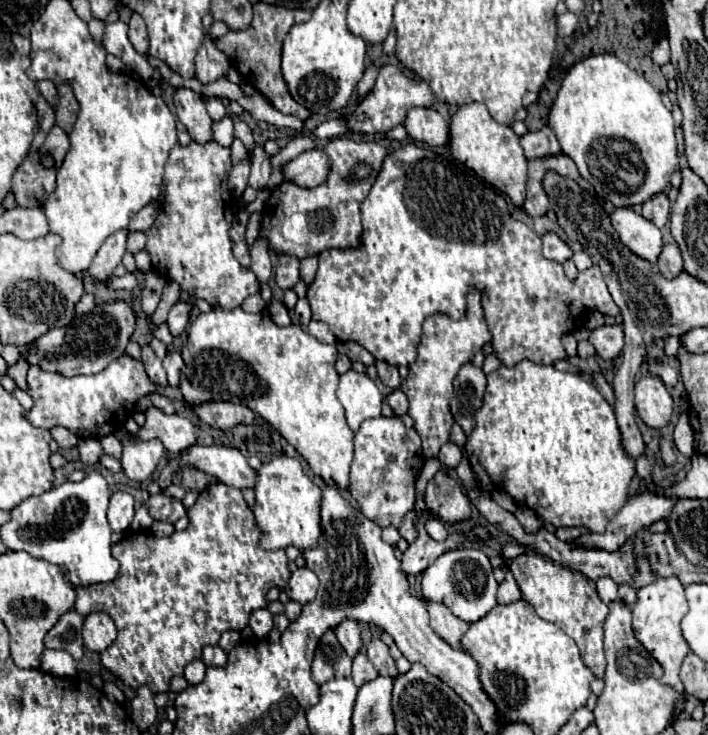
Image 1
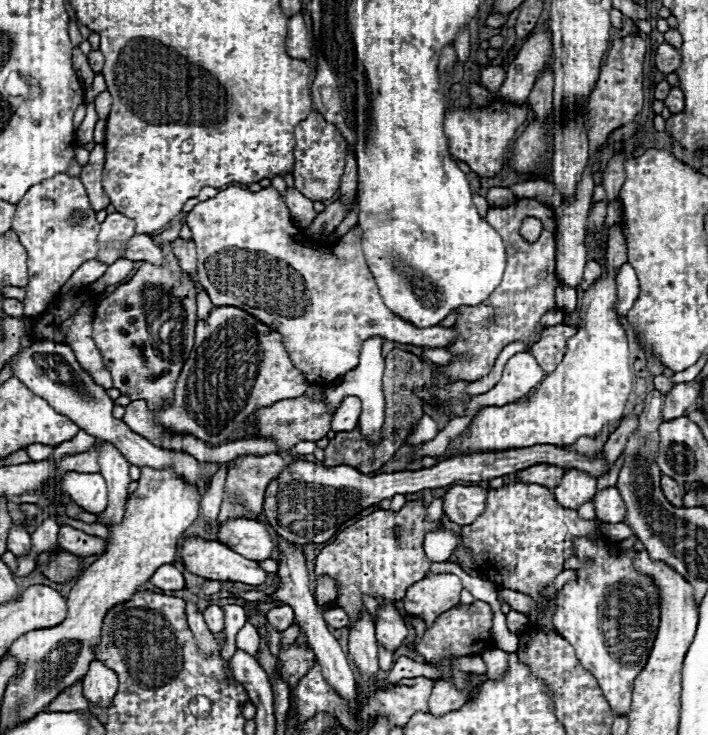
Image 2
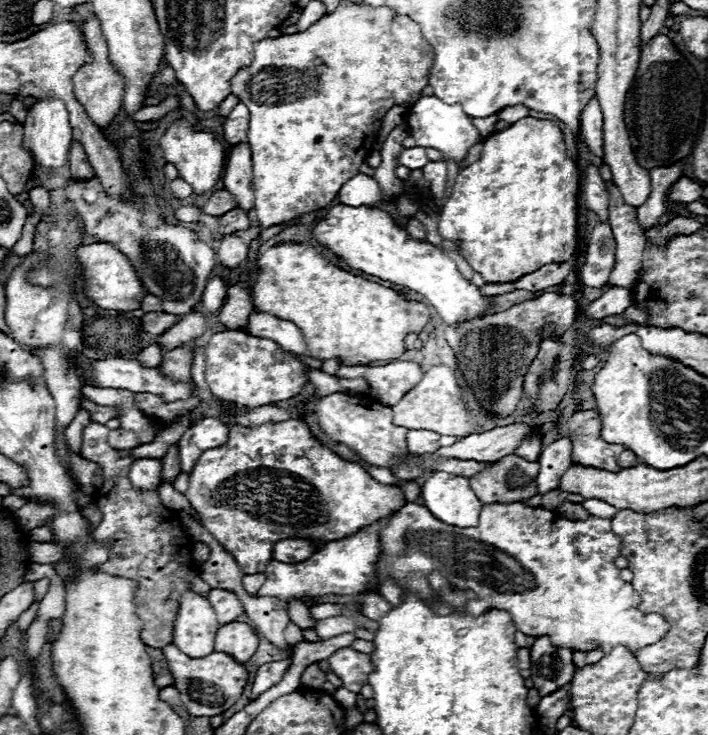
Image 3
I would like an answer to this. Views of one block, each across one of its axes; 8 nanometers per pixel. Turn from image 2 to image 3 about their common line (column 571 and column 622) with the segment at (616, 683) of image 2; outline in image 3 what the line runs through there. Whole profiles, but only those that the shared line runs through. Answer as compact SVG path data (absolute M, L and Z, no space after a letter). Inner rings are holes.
M412 502L412 504L402 506L402 508L392 516L390 524L382 530L382 534L380 534L380 550L382 550L382 552L380 552L380 560L378 560L378 564L376 564L378 582L384 580L388 574L392 574L400 586L420 592L422 598L432 604L432 602L434 602L432 592L430 592L428 584L422 584L422 582L426 582L426 580L424 580L424 578L412 580L410 576L412 576L414 572L422 572L422 574L424 574L424 572L430 572L430 568L440 566L438 570L446 574L446 578L450 580L450 584L452 584L454 588L476 592L478 600L472 600L472 602L468 604L470 614L478 616L478 614L486 612L488 608L506 610L506 612L512 616L516 628L518 628L520 632L524 632L526 636L544 636L544 634L548 634L548 636L552 638L552 644L558 644L558 646L564 646L564 648L570 648L570 650L584 650L584 652L588 652L588 650L592 650L594 646L602 646L602 650L608 652L608 650L612 650L612 646L624 644L624 646L628 646L628 648L634 652L636 648L642 648L642 646L646 646L646 644L652 644L652 642L660 640L660 638L664 636L664 632L668 630L668 624L664 622L664 618L662 618L660 614L642 614L642 612L638 610L640 596L636 594L636 590L634 590L628 582L622 582L622 580L620 580L620 570L614 566L614 558L620 554L620 538L616 538L616 534L614 534L614 530L612 530L612 520L610 520L610 518L596 518L596 516L590 516L590 518L586 518L586 520L566 520L566 518L558 518L556 512L546 510L546 508L542 508L542 506L530 508L530 506L526 506L526 504L508 504L508 506L488 504L488 506L484 506L482 512L480 512L480 524L478 524L476 528L458 528L458 526L448 526L448 524L440 522L438 518L434 518L434 516L428 512L426 506L418 506L418 504Z

